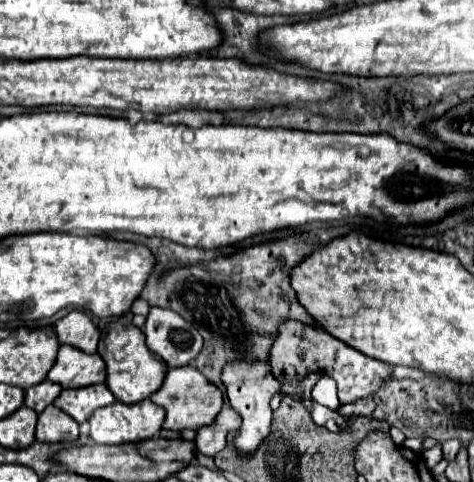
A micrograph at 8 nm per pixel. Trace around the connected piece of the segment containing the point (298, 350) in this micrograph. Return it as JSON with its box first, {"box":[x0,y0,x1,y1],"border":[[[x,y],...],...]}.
{"box":[269,319,395,405],"border":[[[297,319],[281,321],[281,325],[277,329],[277,337],[269,351],[269,361],[271,361],[275,377],[281,383],[295,383],[315,371],[323,371],[325,375],[333,377],[337,383],[337,395],[339,395],[341,405],[353,403],[357,399],[377,393],[377,389],[383,387],[383,383],[387,379],[391,379],[393,371],[395,371],[393,365],[365,357],[363,353],[359,353],[359,351],[351,349],[349,345],[345,345],[343,341],[331,337],[327,331],[319,329],[317,325],[303,323]]]}

